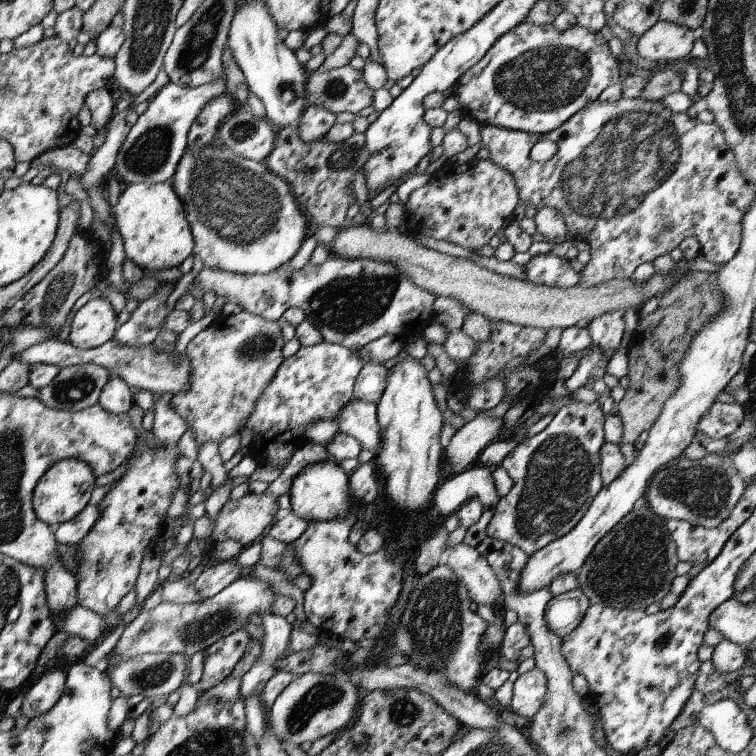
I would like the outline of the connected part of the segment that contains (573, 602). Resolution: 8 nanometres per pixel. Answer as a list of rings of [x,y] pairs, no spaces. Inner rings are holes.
[[[579,588],[553,596],[545,608],[545,624],[561,640],[581,622],[581,616],[585,614],[587,606],[589,600]]]

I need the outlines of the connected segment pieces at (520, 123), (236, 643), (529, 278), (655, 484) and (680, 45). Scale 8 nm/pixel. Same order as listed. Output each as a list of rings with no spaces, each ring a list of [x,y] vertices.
[[[521,22],[497,38],[477,64],[455,80],[453,96],[461,104],[461,116],[475,120],[477,126],[489,124],[527,134],[549,134],[567,122],[567,118],[577,114],[583,106],[595,102],[605,88],[615,84],[621,84],[619,60],[611,54],[601,32],[593,34],[581,26],[571,26],[559,32],[551,24],[535,26]]]
[[[239,630],[239,632],[233,632],[225,638],[221,638],[219,642],[211,644],[203,652],[203,672],[201,672],[201,678],[197,682],[199,694],[213,688],[223,678],[231,676],[231,672],[237,666],[237,660],[241,658],[247,642],[249,642],[247,632]]]
[[[539,254],[533,256],[525,266],[525,282],[535,286],[551,286],[551,288],[573,288],[579,282],[579,272],[573,272],[569,260],[553,256],[553,254]]]
[[[707,454],[701,460],[687,460],[685,456],[679,456],[651,476],[645,498],[647,506],[661,520],[685,520],[691,526],[703,526],[711,530],[727,520],[737,500],[745,492],[745,486],[747,484],[743,484],[743,478],[733,466],[733,456],[725,458]]]
[[[671,22],[653,24],[637,42],[637,56],[647,62],[675,62],[691,54],[697,32]]]

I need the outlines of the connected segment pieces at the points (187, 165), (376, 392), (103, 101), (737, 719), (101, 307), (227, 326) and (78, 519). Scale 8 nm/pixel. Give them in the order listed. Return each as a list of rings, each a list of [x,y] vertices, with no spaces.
[[[217,142],[199,148],[187,146],[171,176],[171,186],[185,210],[195,242],[193,256],[203,262],[203,268],[249,276],[267,274],[289,264],[309,238],[309,220],[295,204],[287,184],[267,172],[263,164],[237,158]]]
[[[367,362],[353,384],[353,400],[361,400],[361,402],[369,402],[369,404],[377,404],[381,400],[381,394],[385,390],[385,382],[387,382],[387,370],[383,368],[383,364],[377,362]]]
[[[103,88],[103,90],[95,90],[95,92],[85,94],[85,106],[91,112],[91,128],[95,128],[93,148],[99,148],[105,140],[107,122],[115,116],[115,112],[113,112],[115,104],[111,102],[111,94]]]
[[[695,690],[687,698],[687,702],[683,704],[677,718],[667,728],[667,732],[677,732],[677,730],[683,730],[689,726],[703,726],[713,736],[717,748],[721,748],[729,754],[741,752],[743,748],[747,748],[747,742],[751,740],[751,728],[747,724],[747,716],[737,708],[737,704],[733,700],[719,700],[719,702],[713,702],[711,706],[703,706],[703,694],[695,692]]]
[[[91,298],[73,314],[67,342],[81,350],[97,348],[113,340],[115,324],[117,318],[111,304],[105,298]]]
[[[245,310],[227,318],[219,312],[213,324],[189,340],[185,350],[189,360],[189,384],[185,392],[171,398],[169,406],[171,412],[185,420],[197,448],[205,442],[221,444],[225,438],[235,436],[235,430],[247,422],[247,416],[253,412],[253,402],[267,388],[283,362],[283,344],[279,322],[261,320]]]
[[[87,504],[75,518],[53,528],[55,542],[67,544],[67,546],[77,546],[89,534],[89,530],[97,522],[97,518],[99,518],[99,506]]]

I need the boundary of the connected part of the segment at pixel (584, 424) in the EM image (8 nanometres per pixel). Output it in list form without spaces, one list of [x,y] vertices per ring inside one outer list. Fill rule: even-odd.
[[[569,402],[539,434],[517,444],[501,462],[513,486],[499,498],[487,524],[487,536],[519,548],[527,556],[565,536],[603,488],[599,472],[603,426],[605,414],[597,402]]]

